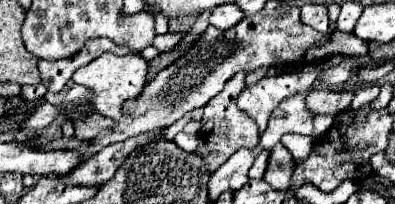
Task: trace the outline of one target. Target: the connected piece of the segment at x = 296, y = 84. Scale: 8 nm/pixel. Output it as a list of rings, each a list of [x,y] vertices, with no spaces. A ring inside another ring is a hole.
[[[317,71],[309,73],[283,73],[275,77],[263,77],[251,87],[245,87],[237,99],[237,105],[255,119],[259,131],[267,127],[273,109],[291,93],[307,91],[317,79]]]

